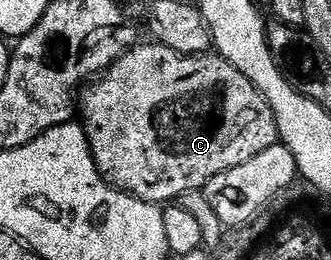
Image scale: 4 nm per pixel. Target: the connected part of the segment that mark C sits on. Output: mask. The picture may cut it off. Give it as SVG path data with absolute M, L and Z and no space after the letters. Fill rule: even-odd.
M141 42L130 48L107 69L104 75L94 79L80 93L79 120L85 129L85 137L91 146L91 154L95 158L95 166L99 170L102 180L106 180L113 188L118 188L121 192L126 192L127 195L139 198L143 202L165 206L170 202L177 202L189 191L204 189L205 184L211 182L211 178L215 178L215 174L235 170L235 166L243 166L243 162L251 162L251 158L255 158L255 154L263 154L263 150L278 143L275 114L271 110L267 98L263 98L263 94L259 94L259 90L255 90L251 78L243 78L243 74L239 74L239 70L235 70L235 66L231 66L231 62L227 62L216 54L184 56L162 44L148 43Z

